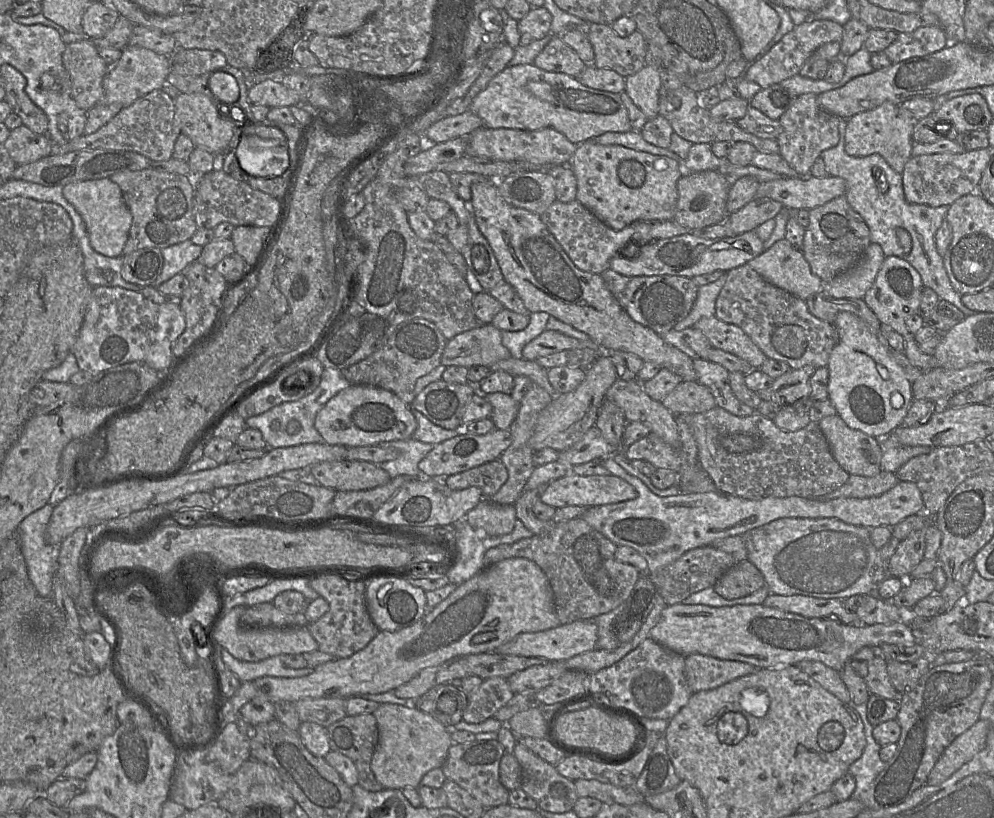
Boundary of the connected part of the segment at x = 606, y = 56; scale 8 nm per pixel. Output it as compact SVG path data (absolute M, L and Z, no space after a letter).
M585 21L574 28L581 31L592 44L594 66L612 69L623 77L633 75L646 66L647 41L638 30L620 37L607 24Z

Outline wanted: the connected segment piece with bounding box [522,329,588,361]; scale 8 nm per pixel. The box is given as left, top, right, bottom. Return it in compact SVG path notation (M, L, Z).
M546 329L531 340L522 350L523 358L535 361L537 358L568 349L588 348L584 341L567 336L555 330Z

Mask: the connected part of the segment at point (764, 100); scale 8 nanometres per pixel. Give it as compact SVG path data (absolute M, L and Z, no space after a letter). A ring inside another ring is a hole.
M774 84L757 92L749 101L749 105L771 120L778 120L791 107L798 96L799 94L781 84Z

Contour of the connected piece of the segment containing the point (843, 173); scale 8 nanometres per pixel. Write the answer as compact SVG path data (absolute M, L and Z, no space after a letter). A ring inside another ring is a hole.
M839 119L838 131L839 131L839 142L835 147L829 148L823 151L820 155L822 157L826 172L829 176L840 177L846 182L845 198L850 206L864 219L869 231L870 231L870 243L877 243L881 246L885 257L897 256L904 257L904 251L901 248L897 235L896 229L903 228L911 236L912 248L909 254L905 256L905 259L917 270L921 276L922 283L925 287L934 290L940 299L946 300L951 304L955 305L961 310L965 316L973 315L975 312L967 308L961 301L961 296L951 285L951 282L947 276L943 257L938 254L935 245L935 233L942 225L949 206L930 207L924 204L912 204L906 201L903 192L903 183L901 174L897 173L879 154L871 154L864 157L852 157L845 152L845 132L846 132L847 121ZM877 171L880 175L885 177L888 183L886 192L880 192L877 188Z

